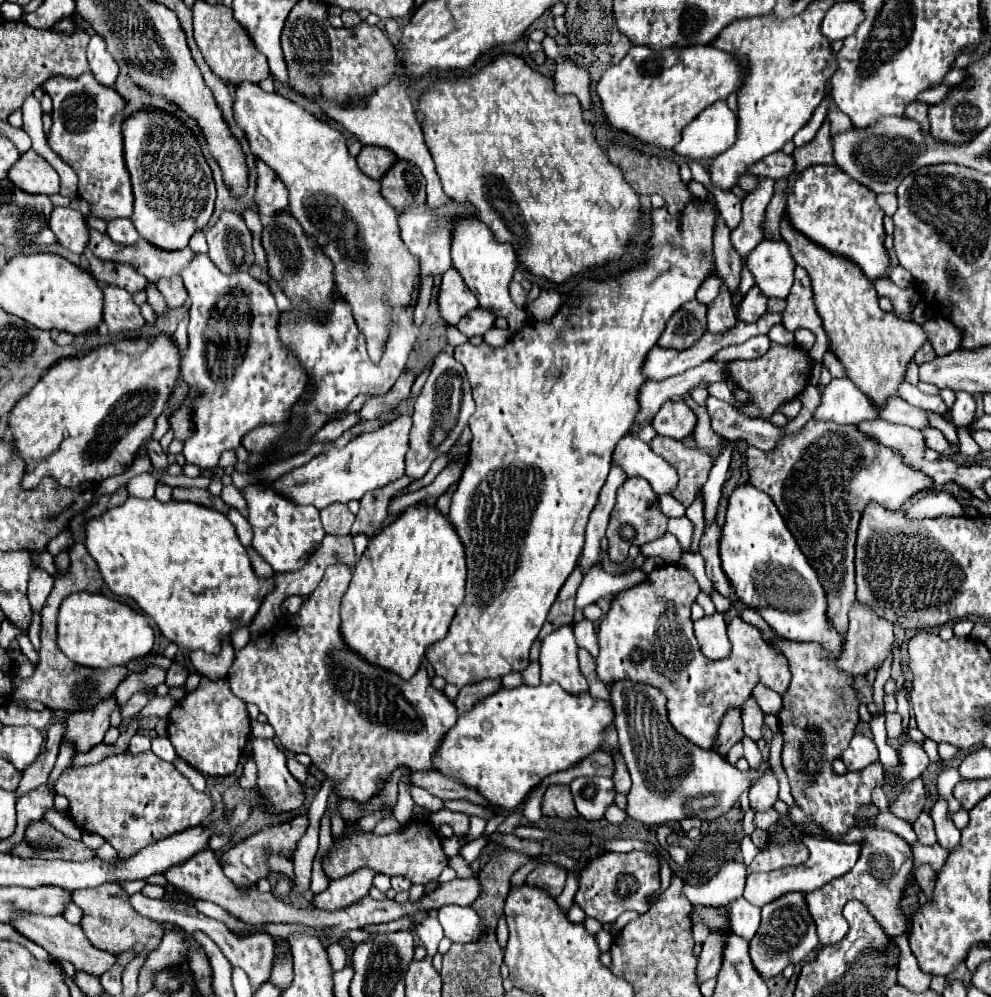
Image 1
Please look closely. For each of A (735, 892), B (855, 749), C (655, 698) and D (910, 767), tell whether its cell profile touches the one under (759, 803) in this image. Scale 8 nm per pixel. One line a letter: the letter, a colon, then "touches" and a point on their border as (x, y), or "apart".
A: apart
B: apart
C: touches (759, 779)
D: apart

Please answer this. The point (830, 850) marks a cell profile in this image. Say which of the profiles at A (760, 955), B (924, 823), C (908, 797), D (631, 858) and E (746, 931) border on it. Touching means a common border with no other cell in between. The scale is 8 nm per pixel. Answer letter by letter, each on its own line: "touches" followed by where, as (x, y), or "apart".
A: touches (781, 895)
B: apart
C: apart
D: apart
E: touches (750, 903)

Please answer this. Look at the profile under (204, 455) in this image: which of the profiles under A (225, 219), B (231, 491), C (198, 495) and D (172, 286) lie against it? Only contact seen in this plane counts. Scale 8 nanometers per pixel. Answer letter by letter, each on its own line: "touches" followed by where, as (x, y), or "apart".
A: touches (220, 269)
B: apart
C: apart
D: touches (184, 288)

